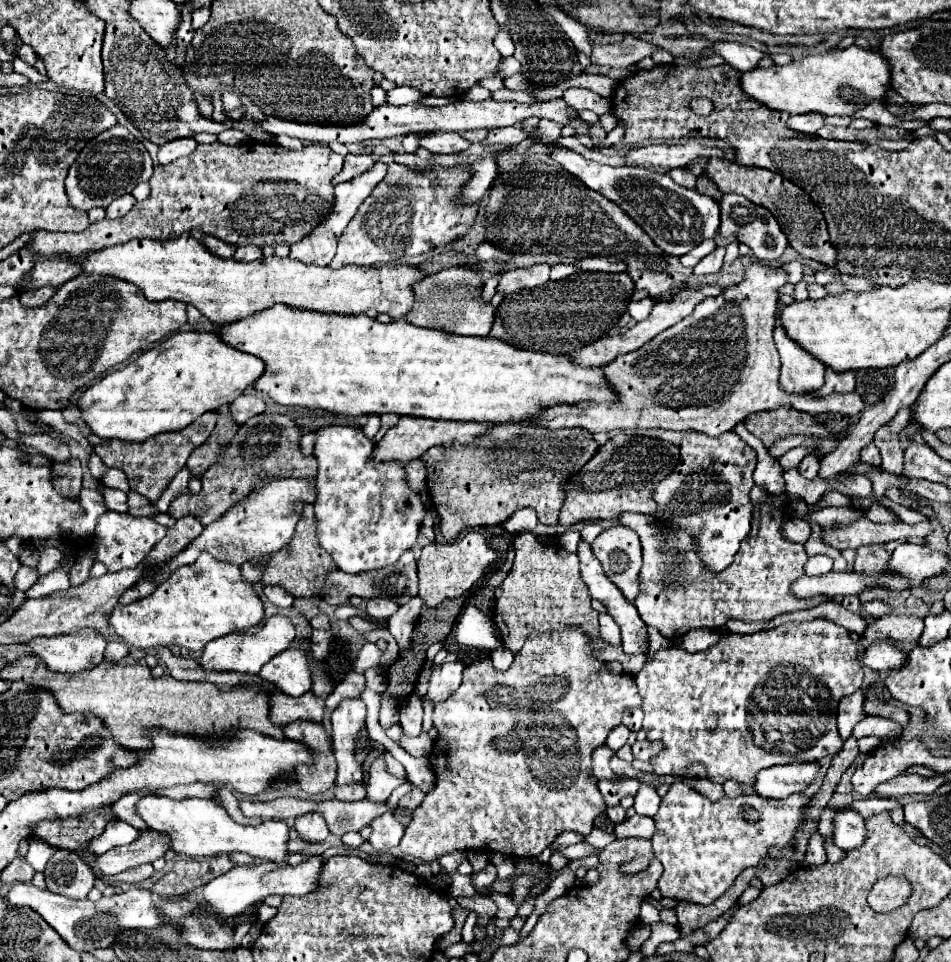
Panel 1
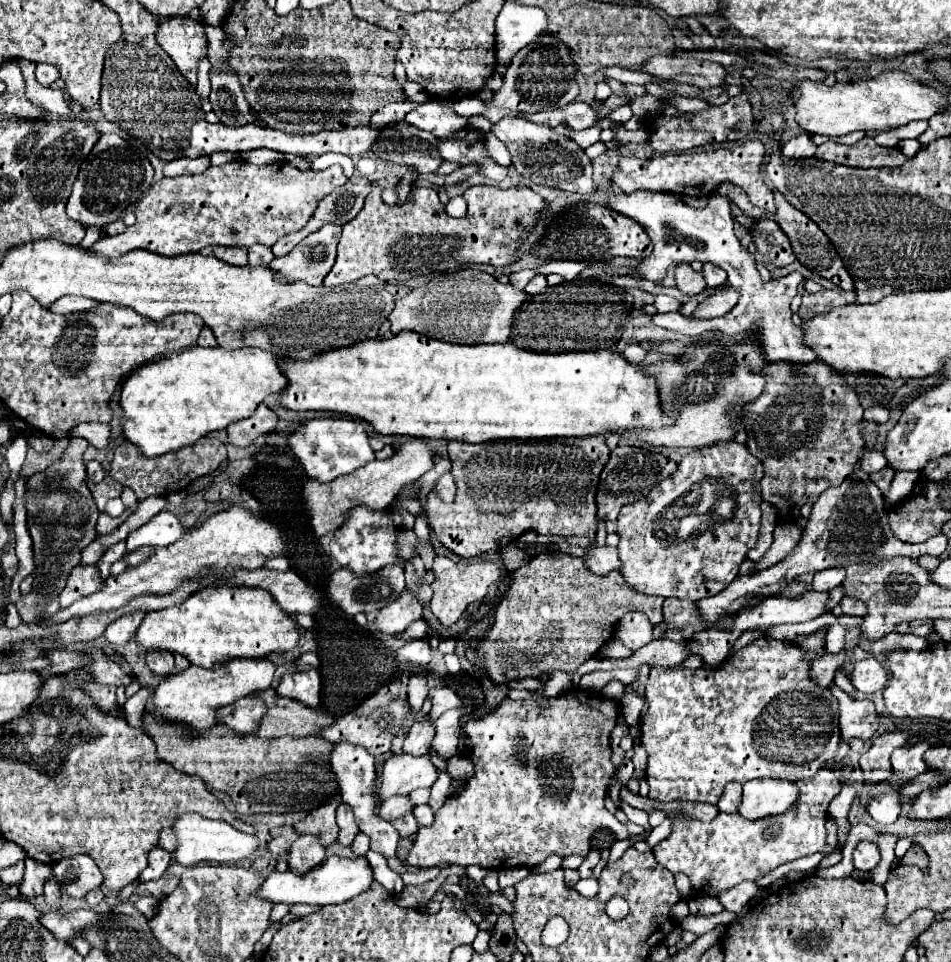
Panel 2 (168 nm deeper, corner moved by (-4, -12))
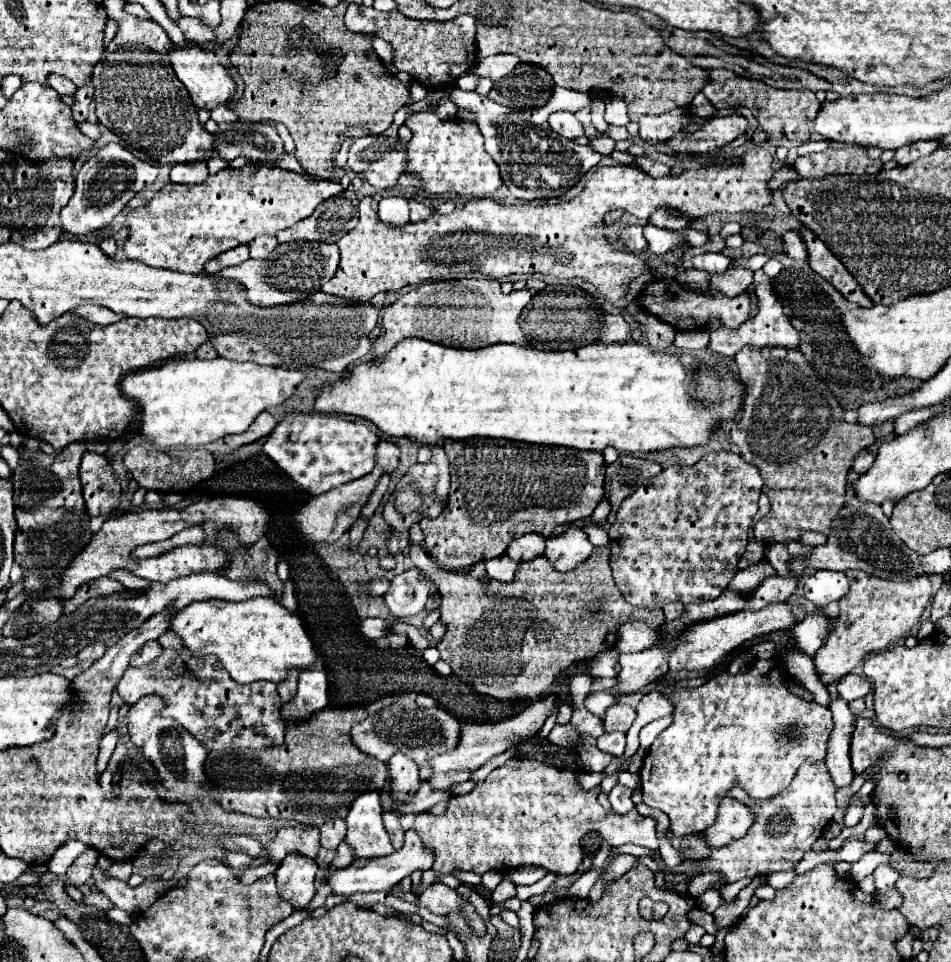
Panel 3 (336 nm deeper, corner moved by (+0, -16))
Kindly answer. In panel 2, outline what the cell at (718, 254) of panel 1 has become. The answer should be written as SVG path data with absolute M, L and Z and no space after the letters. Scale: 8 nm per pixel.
M706 262L704 268L702 268L702 276L704 276L708 288L716 288L720 284L726 284L726 272L716 264L708 264Z

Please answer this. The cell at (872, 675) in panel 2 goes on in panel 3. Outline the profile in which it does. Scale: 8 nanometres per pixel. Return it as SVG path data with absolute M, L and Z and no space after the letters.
M844 676L838 680L836 684L836 690L838 690L838 696L846 702L852 702L852 700L858 700L858 698L864 698L870 690L872 690L872 682L866 680L864 676Z

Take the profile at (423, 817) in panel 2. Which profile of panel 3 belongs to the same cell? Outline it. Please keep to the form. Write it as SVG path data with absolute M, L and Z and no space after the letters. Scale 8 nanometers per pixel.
M414 830L406 832L406 844L402 846L402 850L392 852L390 856L382 856L382 858L370 858L366 860L366 866L348 866L342 870L332 872L328 886L332 888L334 894L354 894L354 892L380 892L380 890L390 890L392 886L396 886L402 878L410 876L416 870L430 870L434 862L434 852L424 848L424 842L418 838L418 834Z

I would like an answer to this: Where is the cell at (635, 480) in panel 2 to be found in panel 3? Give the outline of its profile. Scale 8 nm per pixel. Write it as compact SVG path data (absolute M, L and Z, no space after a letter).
M620 456L614 464L606 468L606 484L604 484L604 494L612 504L612 512L608 516L608 522L614 524L616 520L616 510L624 496L632 494L646 478L652 478L660 472L662 468L654 462L646 462L634 456Z

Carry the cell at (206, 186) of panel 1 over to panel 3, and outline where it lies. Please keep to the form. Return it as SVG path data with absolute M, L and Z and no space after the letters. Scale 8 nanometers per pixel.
M249 164L240 170L224 168L222 172L208 176L204 184L166 184L148 206L138 208L128 214L130 238L124 244L124 252L132 260L140 260L148 266L168 268L188 274L200 274L204 264L218 254L236 248L240 244L250 244L260 234L276 234L284 228L294 226L296 222L308 218L314 208L324 202L328 196L342 194L344 188L332 180L308 180L296 172L290 172L276 166Z

